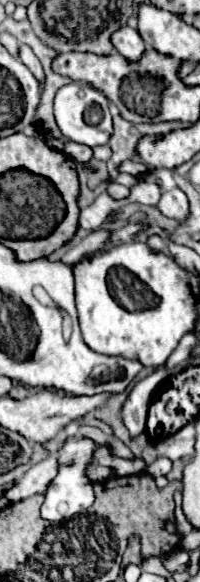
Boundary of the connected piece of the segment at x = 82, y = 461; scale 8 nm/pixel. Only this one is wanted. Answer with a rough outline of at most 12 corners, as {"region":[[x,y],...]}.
{"region":[[69,436],[57,452],[41,516],[63,522],[87,510],[93,480],[87,468],[101,448]]}

